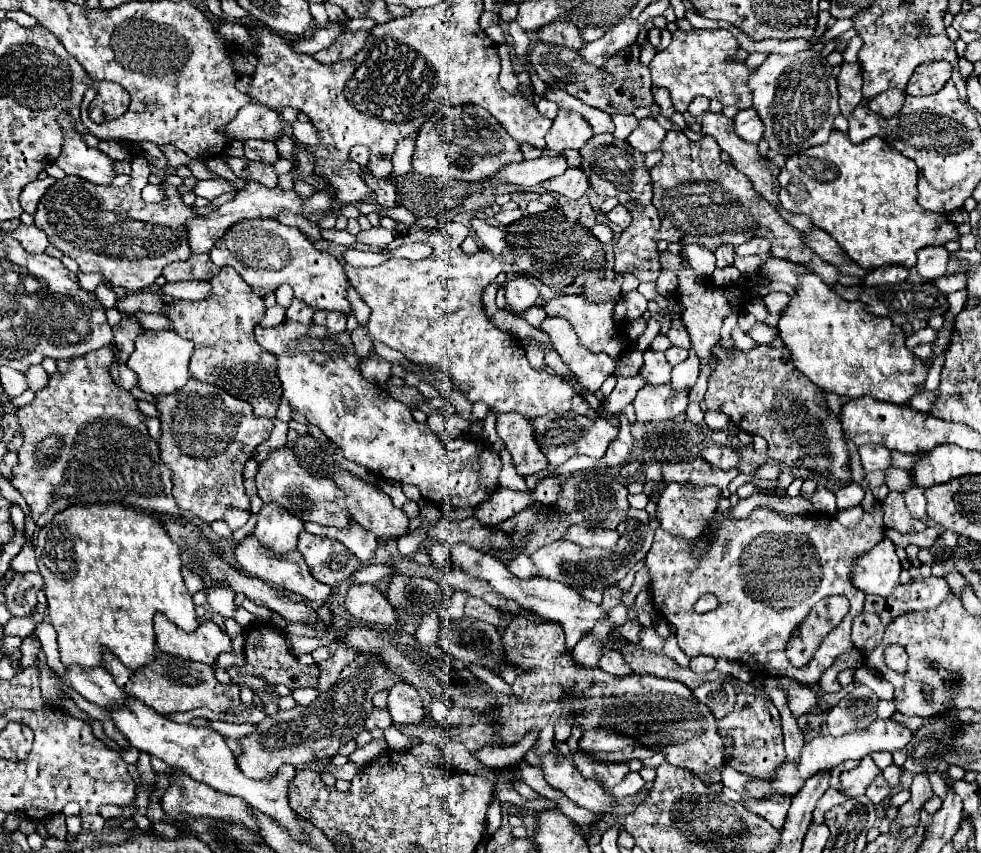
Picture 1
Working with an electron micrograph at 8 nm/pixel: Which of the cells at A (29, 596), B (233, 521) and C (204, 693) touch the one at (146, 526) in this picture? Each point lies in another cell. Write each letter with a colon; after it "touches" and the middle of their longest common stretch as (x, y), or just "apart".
A: touches (42, 578)
B: apart
C: touches (122, 661)

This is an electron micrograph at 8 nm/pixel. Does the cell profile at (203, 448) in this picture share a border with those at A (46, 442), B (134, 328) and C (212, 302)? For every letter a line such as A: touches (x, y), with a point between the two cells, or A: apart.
A: touches (171, 479)
B: apart
C: touches (232, 395)

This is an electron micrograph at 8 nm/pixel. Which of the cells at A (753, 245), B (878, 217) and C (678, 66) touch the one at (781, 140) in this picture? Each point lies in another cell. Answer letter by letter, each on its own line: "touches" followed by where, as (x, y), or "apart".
A: apart
B: touches (812, 146)
C: touches (749, 88)

